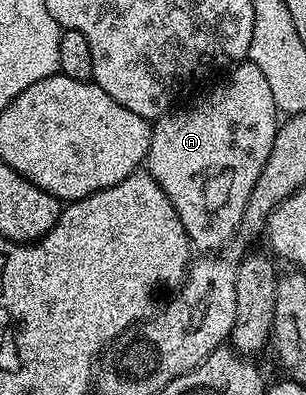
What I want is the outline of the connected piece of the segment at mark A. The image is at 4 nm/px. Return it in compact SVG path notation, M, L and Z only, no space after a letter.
M242 62L232 69L206 96L198 98L186 108L174 107L164 112L159 119L152 121L151 146L147 157L147 171L153 175L155 182L171 198L179 222L183 222L189 243L198 253L213 254L233 235L238 235L241 219L251 190L267 162L273 149L275 134L279 127L279 111L267 78L257 65Z

